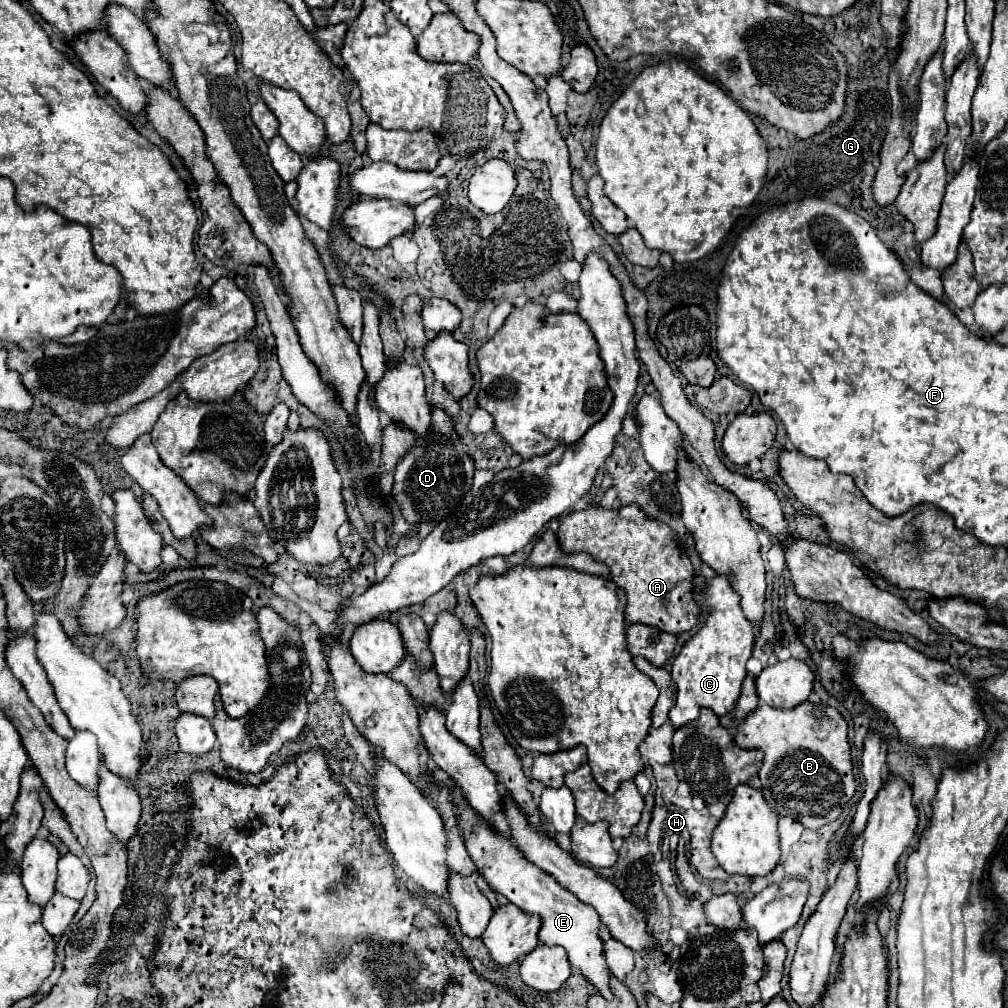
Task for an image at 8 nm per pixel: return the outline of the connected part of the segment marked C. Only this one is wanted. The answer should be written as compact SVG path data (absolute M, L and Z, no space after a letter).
M714 574L706 580L702 596L708 604L704 626L682 646L680 654L672 662L672 680L678 694L676 704L670 710L670 720L676 728L696 720L702 706L716 712L716 716L724 716L732 710L740 696L740 686L746 676L746 660L754 646L754 628L742 614L740 596L728 584L726 576Z

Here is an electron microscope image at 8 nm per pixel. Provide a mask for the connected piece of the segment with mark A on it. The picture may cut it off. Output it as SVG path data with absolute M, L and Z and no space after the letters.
M630 504L618 510L588 506L586 510L570 512L562 518L556 536L562 552L588 552L596 562L610 568L610 580L616 582L628 598L624 610L626 624L630 624L626 628L628 652L662 666L674 650L674 634L692 630L698 622L698 606L690 594L694 568L676 532L660 520L648 518L636 504Z

